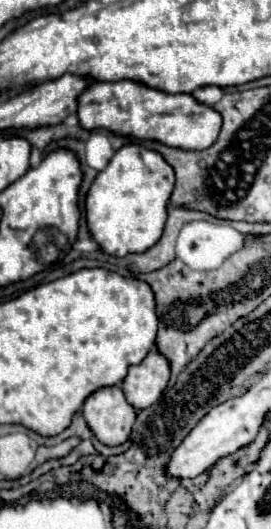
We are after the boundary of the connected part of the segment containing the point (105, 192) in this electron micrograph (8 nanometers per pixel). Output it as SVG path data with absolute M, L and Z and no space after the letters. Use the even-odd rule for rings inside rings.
M125 144L123 148L119 148L111 158L109 166L97 174L85 202L87 226L93 238L97 240L99 248L111 256L127 256L133 252L145 252L151 246L155 246L163 234L167 204L169 204L173 186L175 186L175 172L159 152L149 150L141 144Z

